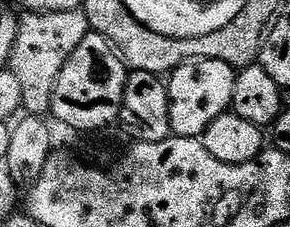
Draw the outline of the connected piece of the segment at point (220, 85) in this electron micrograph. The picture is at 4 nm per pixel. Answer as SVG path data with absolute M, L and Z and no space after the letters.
M193 59L169 72L171 129L180 139L196 139L232 107L235 68L215 59Z

